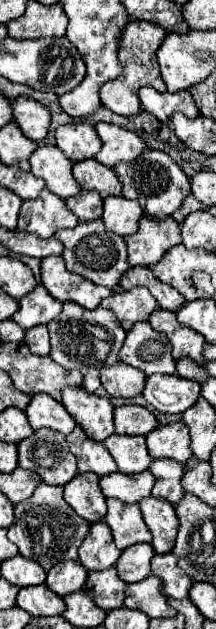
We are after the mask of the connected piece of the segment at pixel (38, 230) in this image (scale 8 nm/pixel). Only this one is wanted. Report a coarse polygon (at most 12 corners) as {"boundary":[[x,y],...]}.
{"boundary":[[46,188],[22,202],[18,228],[40,238],[78,218]]}

